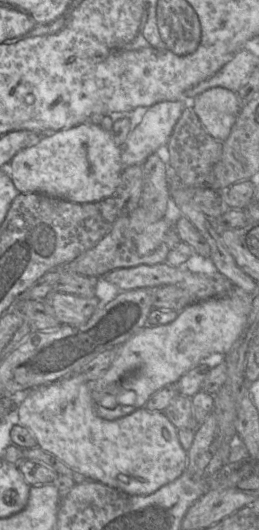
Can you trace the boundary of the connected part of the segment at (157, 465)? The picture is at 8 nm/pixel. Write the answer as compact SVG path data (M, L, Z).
M74 374L57 382L35 387L29 390L26 397L19 405L17 423L25 426L33 433L37 440L38 447L53 454L73 470L83 474L87 479L120 489L128 494L149 495L160 489L162 486L167 485L179 478L185 472L187 467L187 451L184 450L179 441L178 428L170 422L164 412L140 408L115 420L103 419L96 413L95 404L90 390L90 382L93 381L86 381L82 379L82 377L78 377L78 375Z

